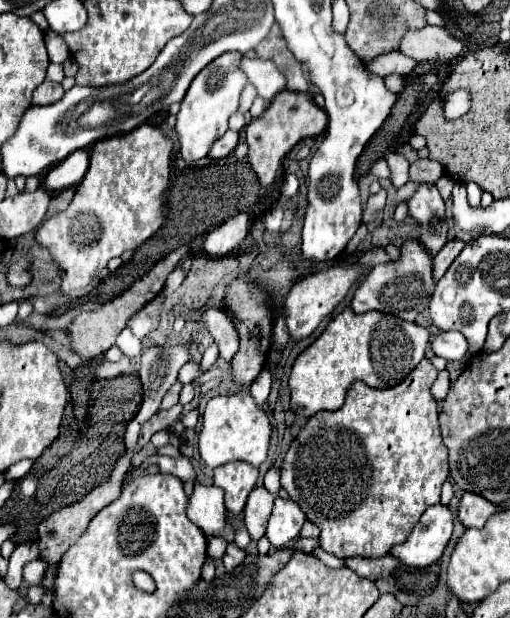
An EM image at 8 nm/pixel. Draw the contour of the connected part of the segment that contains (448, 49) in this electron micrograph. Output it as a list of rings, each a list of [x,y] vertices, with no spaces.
[[[426,25],[422,29],[408,29],[400,39],[398,51],[416,61],[450,63],[462,55],[464,43],[454,39],[442,27]]]

